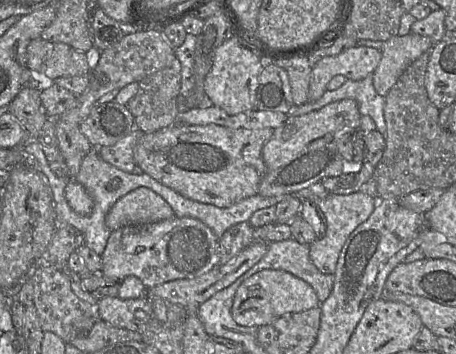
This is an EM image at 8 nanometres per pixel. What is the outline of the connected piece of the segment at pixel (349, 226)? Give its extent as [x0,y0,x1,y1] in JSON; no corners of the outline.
[310,191,378,275]

